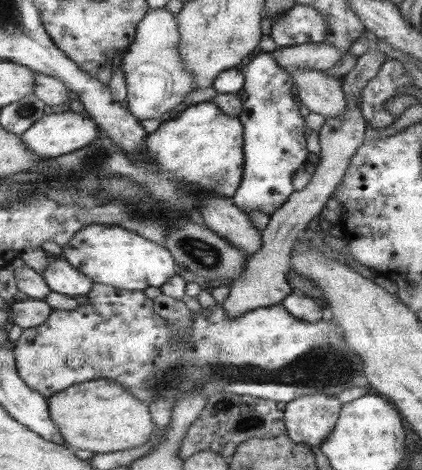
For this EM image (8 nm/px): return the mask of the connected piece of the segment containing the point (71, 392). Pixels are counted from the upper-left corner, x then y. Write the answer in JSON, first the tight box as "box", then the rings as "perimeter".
{"box":[49,379,154,453],"perimeter":[[[93,379],[83,381],[77,385],[67,387],[62,392],[55,393],[49,398],[50,417],[61,431],[65,443],[72,448],[86,449],[93,453],[113,453],[125,449],[133,450],[147,444],[147,440],[154,435],[154,418],[147,405],[139,399],[135,399],[133,393],[129,393],[119,381],[113,379]]]}

